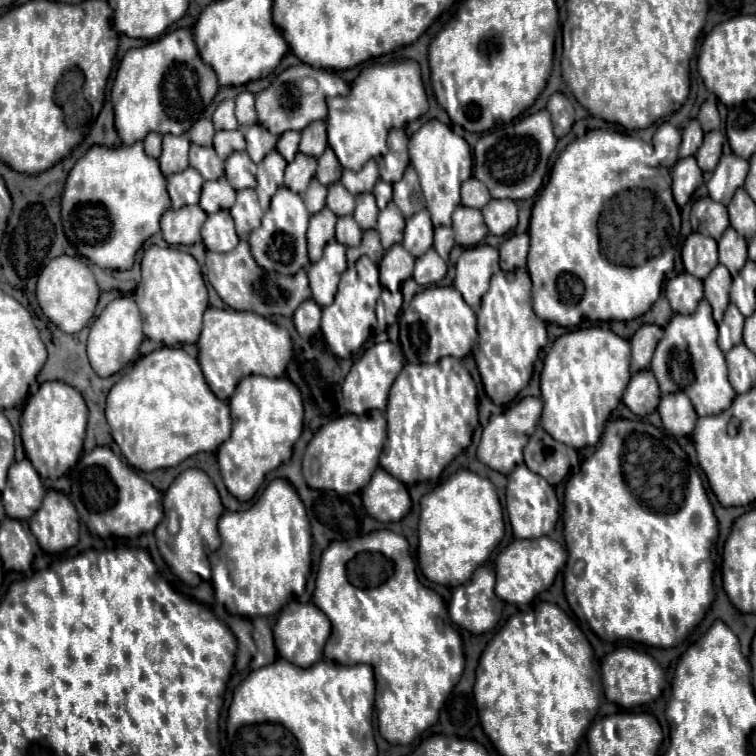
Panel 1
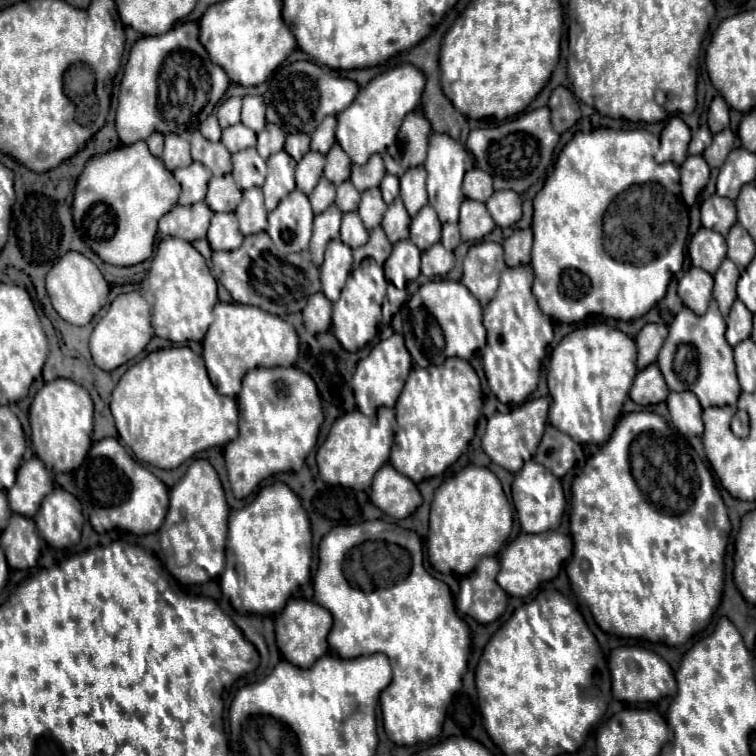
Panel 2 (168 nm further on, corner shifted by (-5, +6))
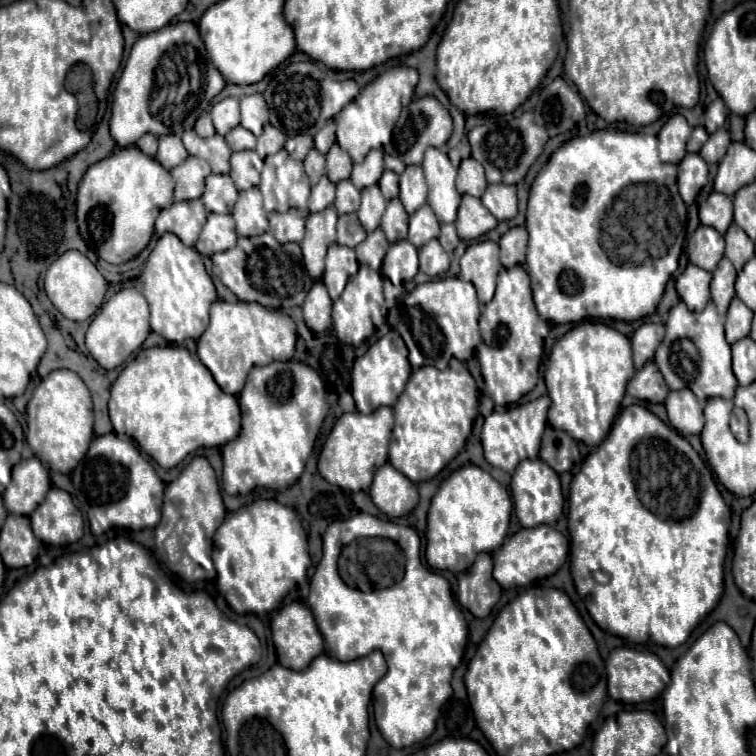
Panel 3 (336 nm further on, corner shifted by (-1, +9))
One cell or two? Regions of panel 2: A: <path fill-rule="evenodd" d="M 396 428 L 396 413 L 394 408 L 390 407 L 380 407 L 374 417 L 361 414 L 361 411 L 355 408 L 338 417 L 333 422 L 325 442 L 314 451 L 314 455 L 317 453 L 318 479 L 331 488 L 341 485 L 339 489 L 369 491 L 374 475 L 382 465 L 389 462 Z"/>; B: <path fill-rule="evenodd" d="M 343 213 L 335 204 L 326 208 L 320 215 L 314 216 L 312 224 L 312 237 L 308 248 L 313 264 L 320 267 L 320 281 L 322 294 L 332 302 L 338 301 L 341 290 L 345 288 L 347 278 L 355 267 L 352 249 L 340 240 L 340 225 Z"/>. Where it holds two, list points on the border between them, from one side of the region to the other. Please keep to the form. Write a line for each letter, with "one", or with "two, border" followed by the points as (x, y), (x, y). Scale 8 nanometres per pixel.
A: one
B: two, border (339, 240), (332, 239), (327, 244), (320, 267)

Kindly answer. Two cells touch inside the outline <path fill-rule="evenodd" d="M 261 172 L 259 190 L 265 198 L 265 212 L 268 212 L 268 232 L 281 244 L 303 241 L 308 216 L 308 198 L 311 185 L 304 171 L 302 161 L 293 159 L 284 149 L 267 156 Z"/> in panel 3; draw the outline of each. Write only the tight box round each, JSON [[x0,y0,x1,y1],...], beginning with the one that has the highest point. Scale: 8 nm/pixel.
[[259,149,311,217],[268,208,306,244]]

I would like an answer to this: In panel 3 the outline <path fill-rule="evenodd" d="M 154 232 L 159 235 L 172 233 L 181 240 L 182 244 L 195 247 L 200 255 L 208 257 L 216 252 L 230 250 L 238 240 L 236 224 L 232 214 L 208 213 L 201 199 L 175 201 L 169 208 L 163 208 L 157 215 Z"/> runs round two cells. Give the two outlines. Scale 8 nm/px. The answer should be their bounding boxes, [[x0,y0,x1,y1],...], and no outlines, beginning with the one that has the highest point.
[[154,199,208,246],[194,212,238,257]]

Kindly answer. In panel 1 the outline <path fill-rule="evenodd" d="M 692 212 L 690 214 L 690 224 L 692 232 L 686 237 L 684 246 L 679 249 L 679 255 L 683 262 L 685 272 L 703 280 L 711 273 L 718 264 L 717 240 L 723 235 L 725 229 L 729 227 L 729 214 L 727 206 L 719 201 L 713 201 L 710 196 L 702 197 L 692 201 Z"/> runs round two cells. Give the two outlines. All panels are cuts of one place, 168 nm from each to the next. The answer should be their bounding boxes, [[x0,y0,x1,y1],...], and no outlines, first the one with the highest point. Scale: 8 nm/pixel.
[[690,196,729,240],[679,232,718,280]]

